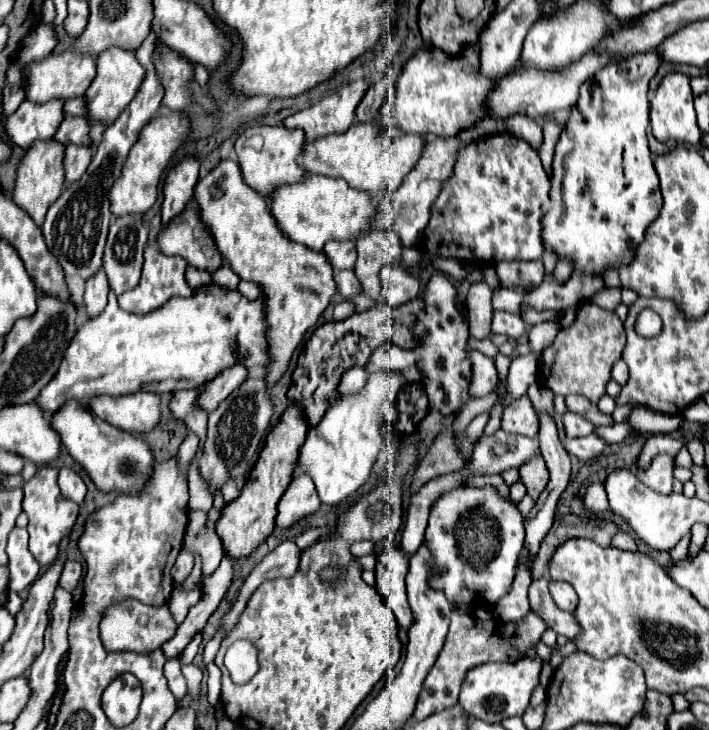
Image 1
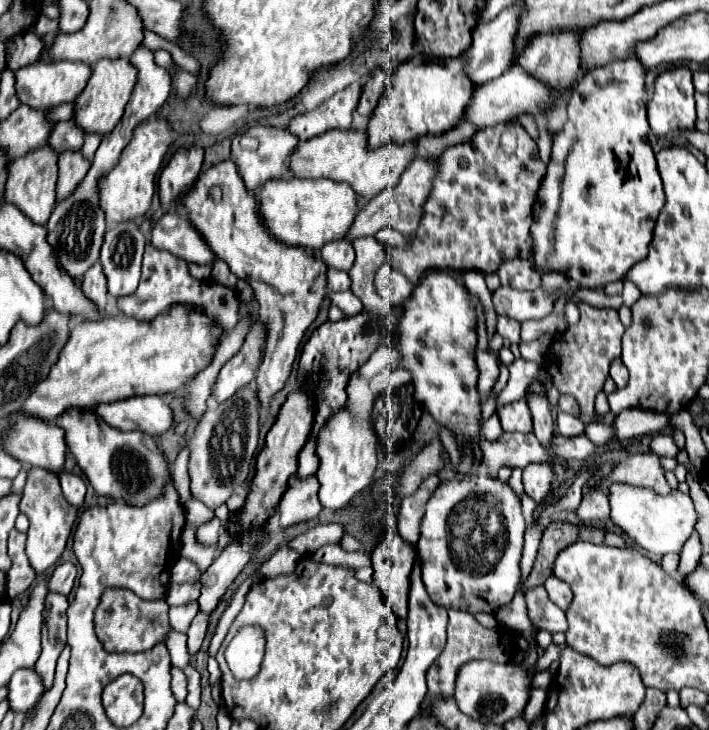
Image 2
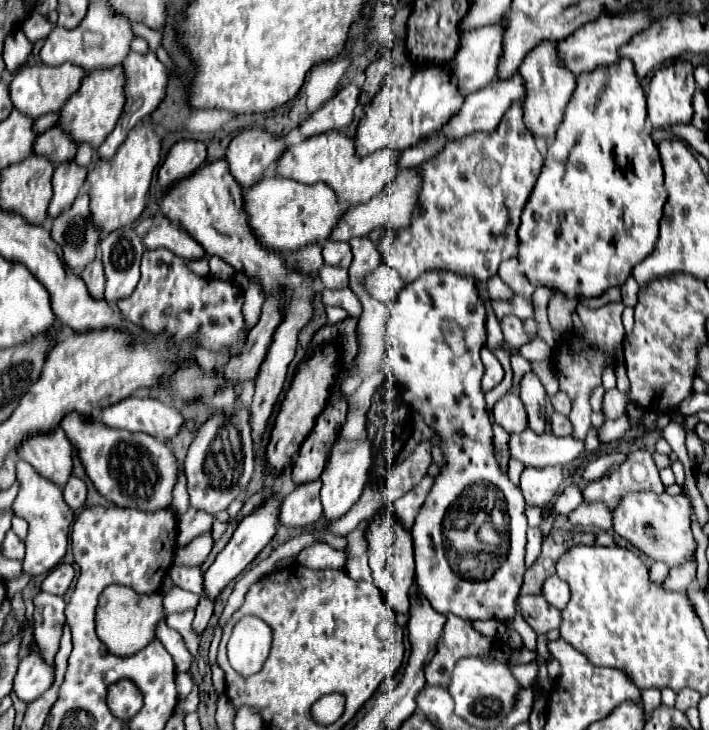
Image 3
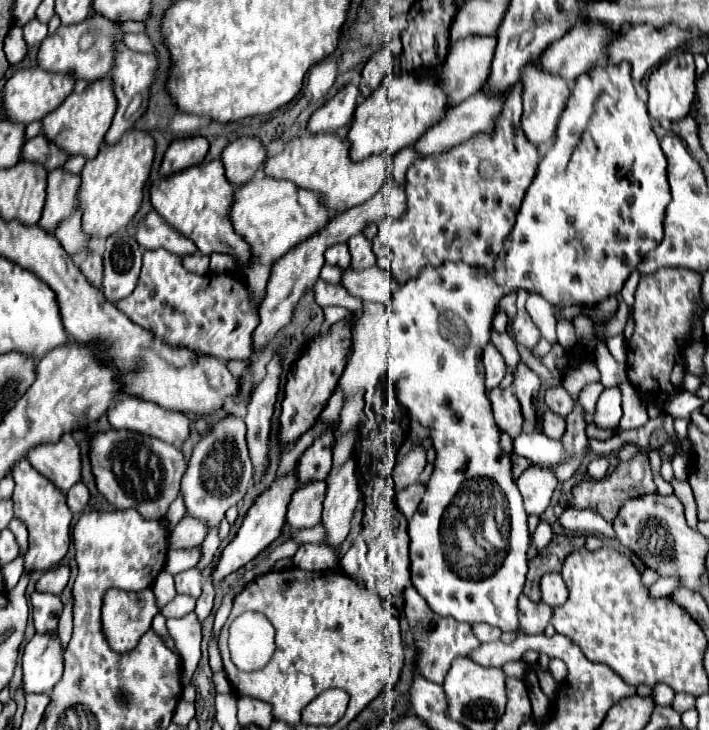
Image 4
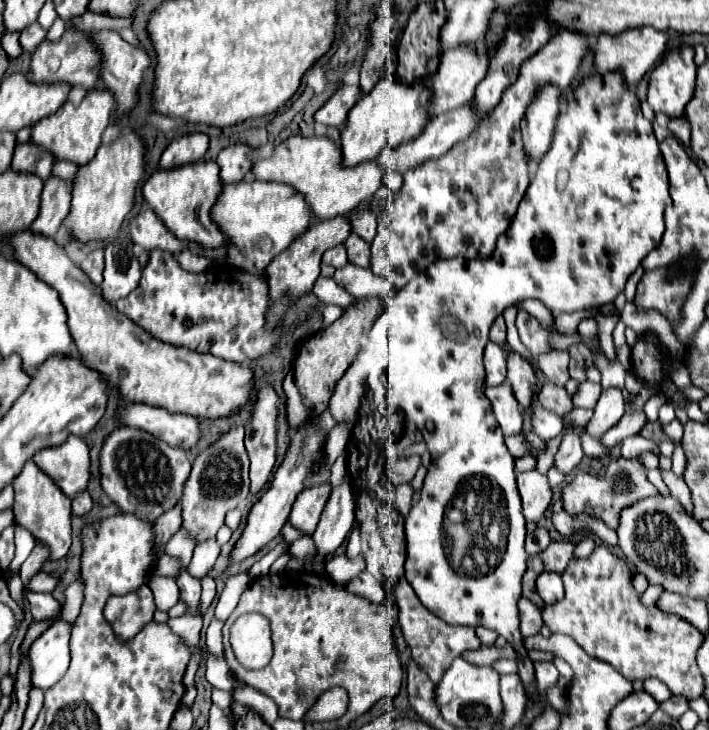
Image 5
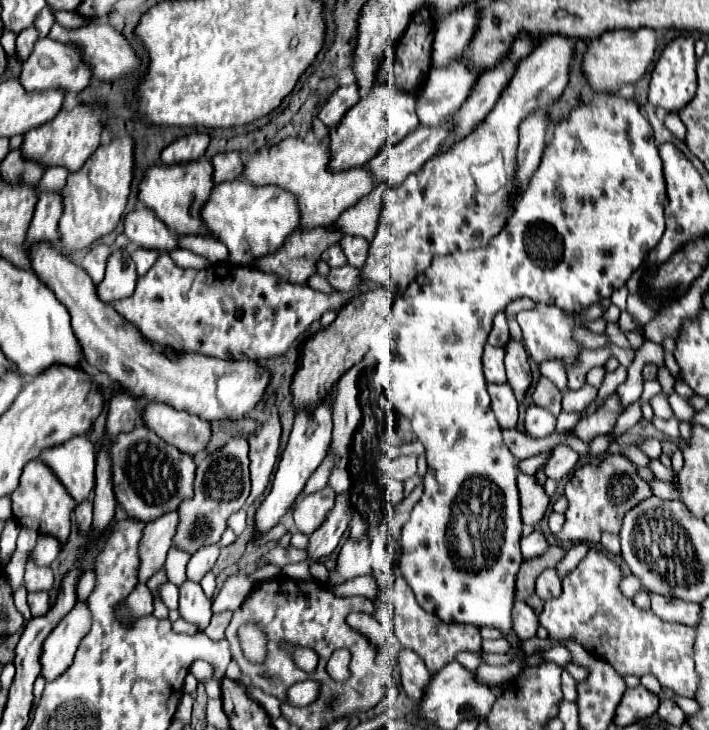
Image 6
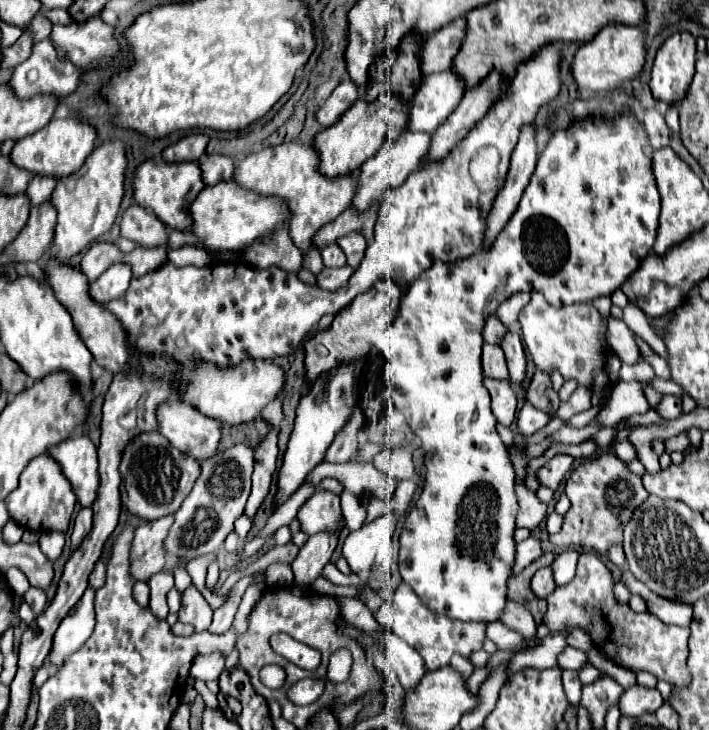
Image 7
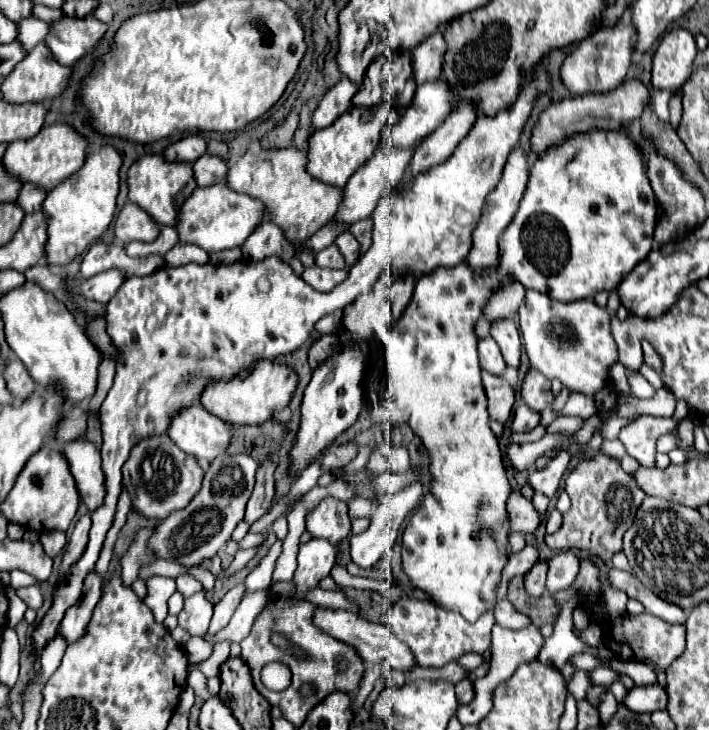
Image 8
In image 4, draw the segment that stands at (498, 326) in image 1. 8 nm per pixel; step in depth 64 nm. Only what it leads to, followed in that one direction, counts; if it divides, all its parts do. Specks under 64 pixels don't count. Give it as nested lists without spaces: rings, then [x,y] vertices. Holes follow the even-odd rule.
[[[518,306],[518,316],[514,320],[514,332],[516,332],[516,340],[526,346],[526,348],[534,348],[540,340],[540,330],[536,328],[536,324],[532,322],[532,318],[528,316],[528,312],[524,310],[524,306]]]

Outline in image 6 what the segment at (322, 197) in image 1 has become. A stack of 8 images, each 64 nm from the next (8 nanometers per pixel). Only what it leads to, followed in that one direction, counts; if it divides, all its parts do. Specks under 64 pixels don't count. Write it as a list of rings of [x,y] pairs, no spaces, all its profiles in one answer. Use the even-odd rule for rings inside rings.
[[[236,178],[232,182],[220,182],[212,188],[212,196],[204,202],[200,218],[212,238],[220,240],[228,248],[232,264],[252,266],[252,258],[266,256],[282,246],[286,236],[298,228],[300,212],[296,198],[290,192],[278,186],[252,186],[244,178]]]

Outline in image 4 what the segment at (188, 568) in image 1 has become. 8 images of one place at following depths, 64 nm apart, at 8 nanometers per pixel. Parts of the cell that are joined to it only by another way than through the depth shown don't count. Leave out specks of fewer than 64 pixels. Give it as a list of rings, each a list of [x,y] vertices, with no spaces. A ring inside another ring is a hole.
[[[190,568],[190,570],[184,570],[180,574],[174,576],[176,580],[176,590],[180,594],[188,594],[192,598],[198,598],[200,592],[202,592],[202,576],[196,568]]]

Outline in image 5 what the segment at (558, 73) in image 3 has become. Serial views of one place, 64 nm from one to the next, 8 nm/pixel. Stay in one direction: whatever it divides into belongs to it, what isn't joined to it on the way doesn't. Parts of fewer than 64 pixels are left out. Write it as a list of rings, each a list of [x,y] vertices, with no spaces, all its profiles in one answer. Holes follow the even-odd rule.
[[[556,86],[540,88],[532,104],[528,106],[526,116],[522,118],[522,142],[532,166],[536,166],[550,148],[560,96],[562,90],[558,90]]]

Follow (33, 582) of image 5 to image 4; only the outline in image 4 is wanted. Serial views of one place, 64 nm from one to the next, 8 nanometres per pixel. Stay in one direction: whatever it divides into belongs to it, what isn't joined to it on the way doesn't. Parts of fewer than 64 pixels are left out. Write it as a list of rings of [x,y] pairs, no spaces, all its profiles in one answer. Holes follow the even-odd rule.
[[[56,566],[52,570],[46,570],[40,580],[36,582],[38,592],[50,592],[50,594],[60,594],[70,578],[70,568],[68,566]]]

